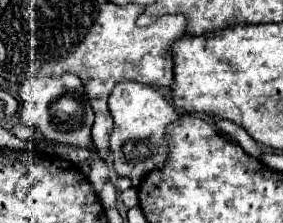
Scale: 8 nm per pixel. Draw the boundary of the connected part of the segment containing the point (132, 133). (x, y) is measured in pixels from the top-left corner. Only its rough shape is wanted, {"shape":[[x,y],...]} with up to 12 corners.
{"shape":[[159,89],[109,95],[115,173],[139,187],[167,159],[177,111]]}

